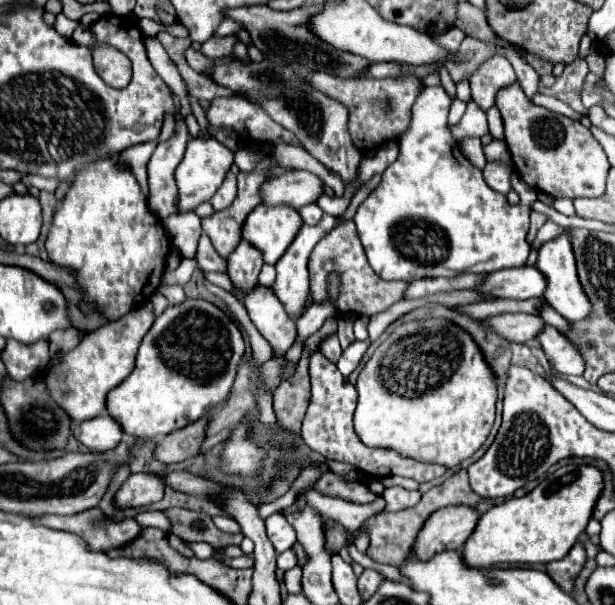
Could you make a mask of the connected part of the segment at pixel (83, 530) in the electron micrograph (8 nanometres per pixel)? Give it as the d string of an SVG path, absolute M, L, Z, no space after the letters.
M90 508L74 516L42 514L34 520L48 528L74 532L80 538L84 538L92 550L106 550L106 552L132 542L142 530L134 518L114 520L106 516L100 508Z

